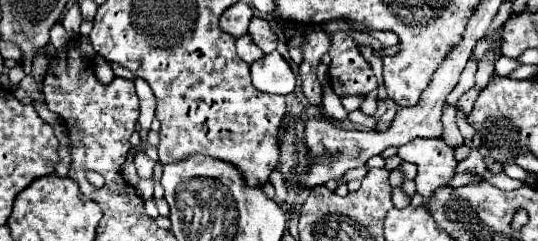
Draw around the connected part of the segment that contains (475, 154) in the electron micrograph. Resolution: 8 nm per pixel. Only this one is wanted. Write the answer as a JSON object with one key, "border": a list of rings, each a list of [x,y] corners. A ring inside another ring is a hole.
{"border":[[[472,148],[472,151],[465,160],[458,162],[456,166],[456,173],[474,172],[477,174],[483,174],[490,172],[484,163],[483,156],[480,155],[477,148]]]}

